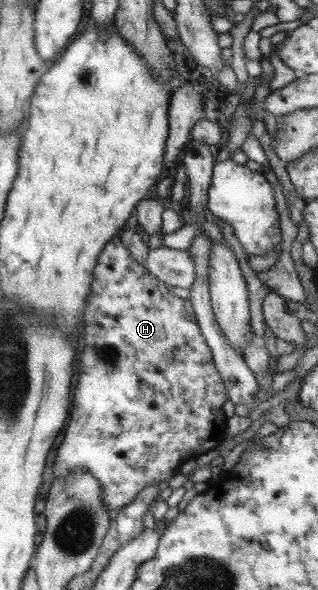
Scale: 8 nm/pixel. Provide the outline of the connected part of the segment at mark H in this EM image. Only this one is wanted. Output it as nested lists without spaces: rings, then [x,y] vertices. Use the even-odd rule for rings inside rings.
[[[118,235],[110,238],[105,247],[102,247],[88,290],[90,290],[90,293],[86,295],[87,305],[83,308],[82,317],[84,322],[84,333],[82,333],[84,348],[82,354],[78,357],[78,382],[75,386],[75,394],[71,398],[74,406],[69,415],[70,418],[66,425],[62,445],[58,447],[54,457],[54,465],[52,466],[53,481],[62,481],[70,473],[80,471],[80,469],[88,471],[100,485],[100,499],[102,499],[104,507],[108,507],[110,513],[113,514],[114,510],[125,507],[127,503],[130,503],[136,497],[136,494],[146,486],[156,486],[160,481],[168,481],[170,477],[177,473],[177,469],[182,463],[190,459],[196,459],[199,455],[213,450],[225,440],[227,417],[222,412],[222,403],[227,400],[227,395],[225,387],[216,372],[211,351],[206,345],[194,318],[191,304],[185,299],[178,299],[168,291],[166,285],[150,276],[142,266],[131,259]]]

